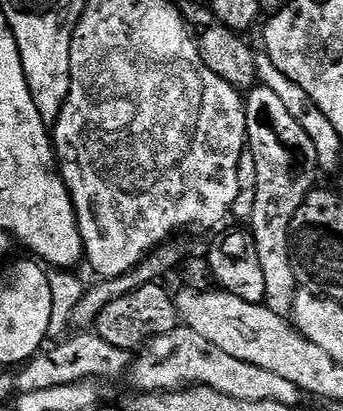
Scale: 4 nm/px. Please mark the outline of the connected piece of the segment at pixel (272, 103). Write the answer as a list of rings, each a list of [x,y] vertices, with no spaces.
[[[262,85],[256,86],[245,95],[244,103],[247,151],[254,156],[258,174],[256,200],[248,228],[263,269],[263,304],[278,316],[287,317],[298,291],[294,267],[291,266],[289,230],[296,210],[315,187],[316,174],[318,175],[315,147],[308,134],[285,109],[284,102],[272,90]]]

